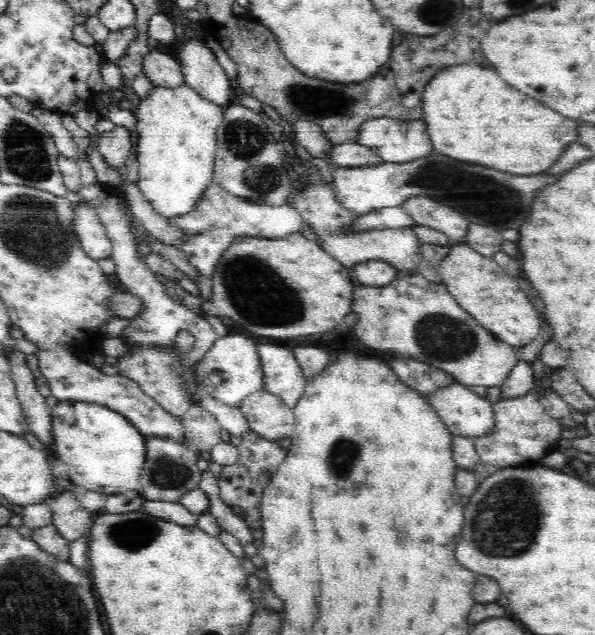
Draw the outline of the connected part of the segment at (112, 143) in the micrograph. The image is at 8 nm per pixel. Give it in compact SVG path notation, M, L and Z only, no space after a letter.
M116 126L114 130L104 132L99 136L99 145L96 150L104 158L106 164L116 170L126 166L133 153L130 132L128 128Z

